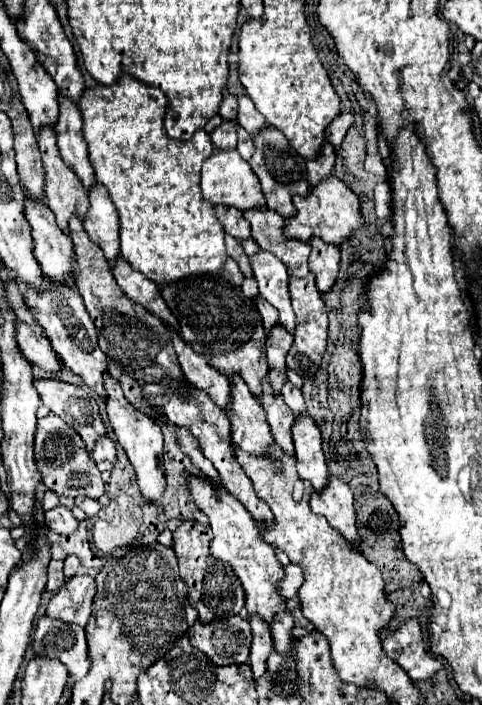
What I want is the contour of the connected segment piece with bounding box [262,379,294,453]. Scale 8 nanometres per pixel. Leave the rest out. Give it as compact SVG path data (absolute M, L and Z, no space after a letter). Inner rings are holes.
M262 381L262 407L268 417L270 431L274 433L274 441L288 453L294 453L294 443L292 443L292 421L294 415L290 413L290 407L282 401L282 395L274 393L270 389L270 381Z

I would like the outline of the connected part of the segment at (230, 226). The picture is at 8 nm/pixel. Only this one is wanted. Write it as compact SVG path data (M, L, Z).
M224 205L214 207L214 211L216 211L216 217L228 235L232 235L238 241L244 241L250 237L250 225L242 217L242 211L238 211L234 207L224 207Z

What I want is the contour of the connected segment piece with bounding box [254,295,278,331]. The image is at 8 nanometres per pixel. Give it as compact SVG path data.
M260 295L254 299L254 303L256 303L256 309L258 309L260 315L262 315L264 329L270 331L270 327L274 327L274 323L278 321L278 311L276 311L264 297L260 297Z

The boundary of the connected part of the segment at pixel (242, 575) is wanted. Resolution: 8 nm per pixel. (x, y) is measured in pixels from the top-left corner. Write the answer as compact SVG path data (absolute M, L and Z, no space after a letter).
M188 475L188 491L196 507L210 519L210 527L214 533L210 541L210 553L216 559L230 563L230 567L242 581L242 587L246 591L246 609L250 613L258 613L266 623L276 611L286 611L286 601L276 591L278 581L284 577L284 569L274 555L274 547L262 539L260 529L246 507L236 497L230 497L230 493L226 493L222 487L212 485L210 479L202 475Z

